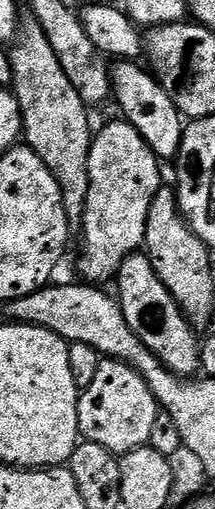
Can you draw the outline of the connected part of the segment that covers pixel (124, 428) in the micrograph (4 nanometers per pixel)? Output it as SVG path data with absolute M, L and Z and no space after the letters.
M105 357L100 360L91 385L80 392L77 401L79 435L82 440L103 445L103 449L111 449L120 457L148 444L158 413L157 398L140 373L121 359Z

